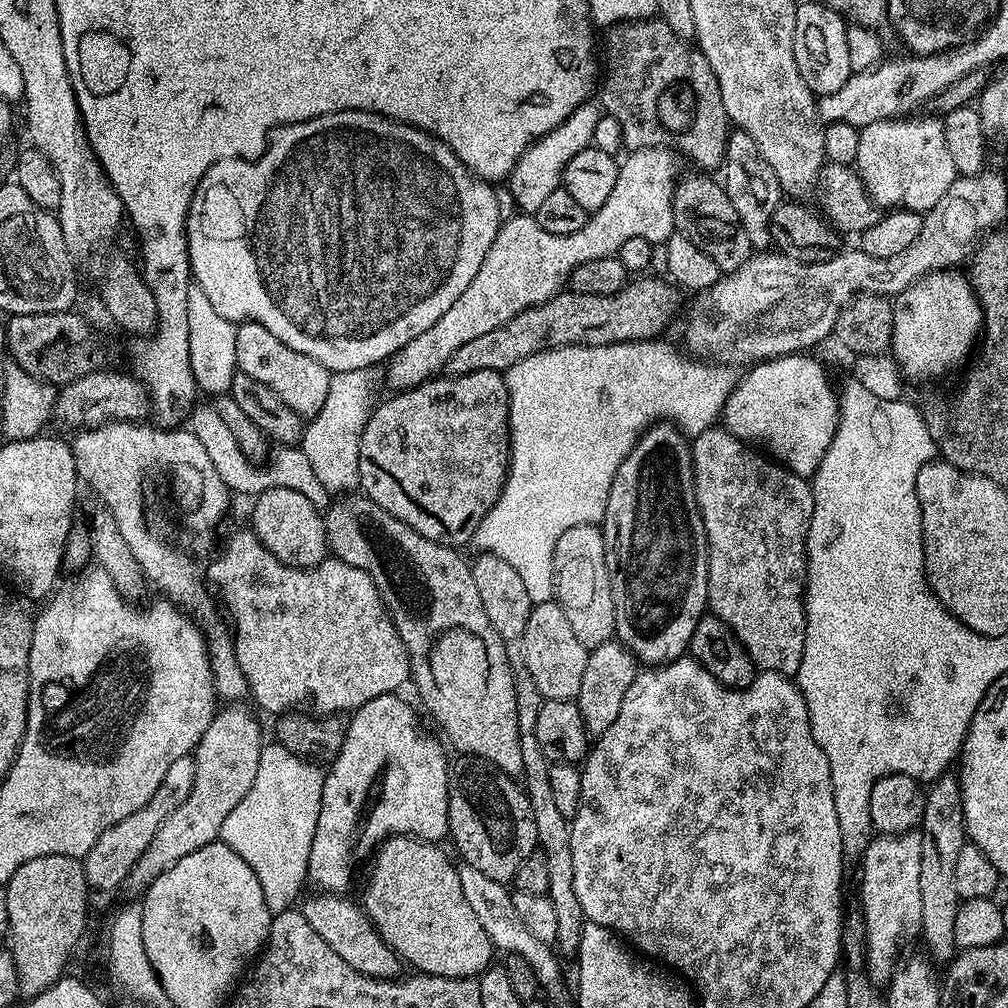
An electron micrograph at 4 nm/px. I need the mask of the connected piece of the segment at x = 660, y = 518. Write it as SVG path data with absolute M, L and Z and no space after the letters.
M657 422L640 435L630 454L618 466L618 474L614 474L614 482L610 486L610 498L606 502L606 510L602 521L604 545L606 546L606 566L610 574L610 590L614 594L614 614L616 615L615 639L625 648L629 648L637 661L644 666L669 664L678 660L688 652L688 643L694 634L694 626L706 615L708 608L708 543L706 530L702 522L702 514L698 510L696 491L694 490L694 474L692 473L692 446L689 437L674 424Z

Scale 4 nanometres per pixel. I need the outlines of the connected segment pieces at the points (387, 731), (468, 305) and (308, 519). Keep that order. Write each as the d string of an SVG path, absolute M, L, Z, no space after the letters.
M387 692L378 698L374 698L371 704L364 704L351 713L348 720L346 738L342 742L342 750L327 765L324 773L324 785L322 786L322 810L318 810L318 826L314 826L314 842L310 846L310 862L308 863L307 883L312 884L313 889L324 894L344 894L348 887L356 880L356 871L365 864L384 841L391 836L417 836L419 840L431 840L440 842L448 836L448 774L450 760L444 757L445 745L439 739L435 740L426 729L420 728L416 721L416 712L403 700L403 695Z
M670 148L629 151L619 161L618 182L614 182L610 198L606 198L606 203L597 212L589 215L586 226L582 226L582 230L577 230L575 234L550 234L550 230L542 230L542 226L538 226L535 215L532 214L515 214L505 219L490 250L486 250L486 258L482 258L482 266L478 266L478 274L474 274L474 282L470 282L470 286L466 286L466 290L458 294L458 302L454 302L454 306L450 306L450 310L446 310L446 314L442 314L442 318L438 318L438 322L434 322L434 326L426 330L426 334L418 334L414 342L406 342L406 346L402 346L402 350L398 350L387 361L386 384L388 380L392 390L407 390L425 384L443 369L444 363L450 358L450 354L454 354L454 350L458 350L458 346L510 322L514 314L522 314L522 310L530 306L554 298L567 285L569 274L579 264L594 262L594 258L615 256L622 242L629 238L646 238L653 244L663 244L674 231L672 199L678 179L676 160L678 161L677 153Z
M271 488L255 497L252 508L251 531L278 558L290 568L316 568L323 560L329 559L330 549L326 538L326 526L321 509L306 498L306 494L298 494L298 490L289 488Z

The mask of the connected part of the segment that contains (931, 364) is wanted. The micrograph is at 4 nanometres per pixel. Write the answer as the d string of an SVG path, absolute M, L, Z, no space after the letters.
M960 270L926 274L911 284L901 296L895 297L892 308L890 355L905 381L936 380L951 368L959 369L973 355L982 335L984 315L980 300L967 275Z

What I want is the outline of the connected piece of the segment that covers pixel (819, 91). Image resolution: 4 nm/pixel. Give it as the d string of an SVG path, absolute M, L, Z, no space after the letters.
M801 3L796 10L796 25L794 26L794 58L798 62L798 70L817 97L834 94L834 90L846 86L852 76L850 54L846 47L845 17L824 3Z

